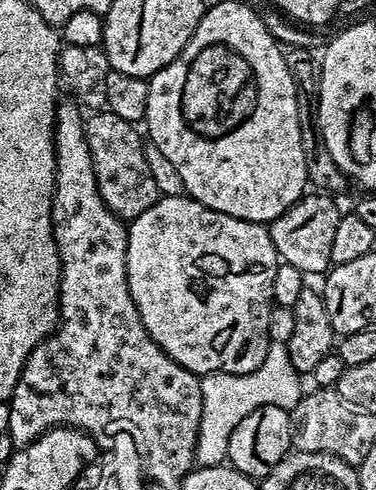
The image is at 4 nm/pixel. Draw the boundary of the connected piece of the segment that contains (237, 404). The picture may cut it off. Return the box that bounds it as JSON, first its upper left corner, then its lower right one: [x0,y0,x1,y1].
[194,342,304,466]

